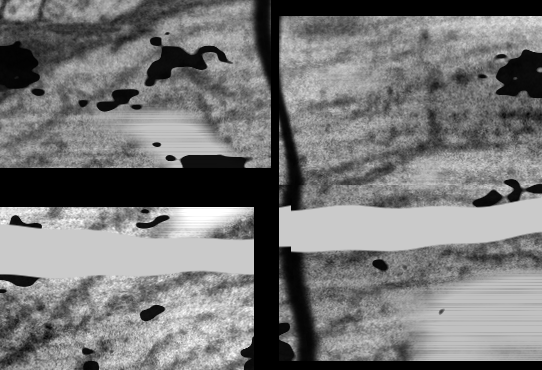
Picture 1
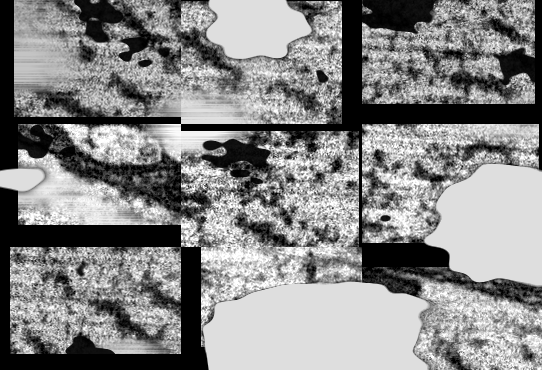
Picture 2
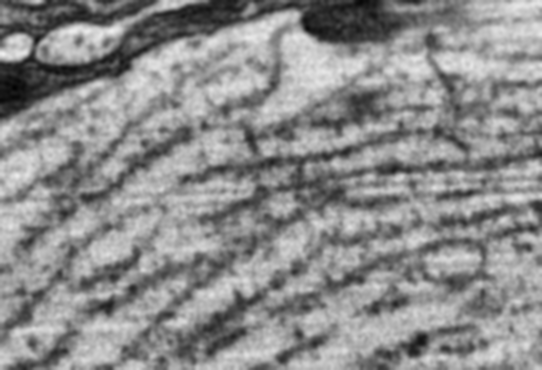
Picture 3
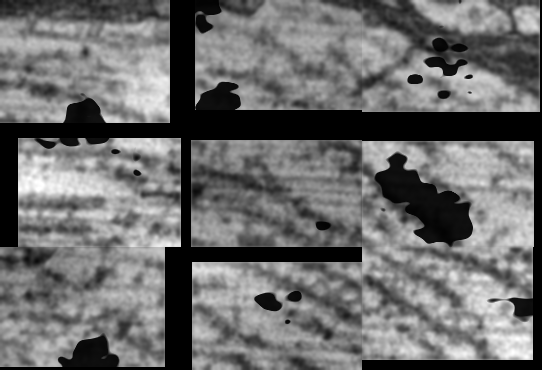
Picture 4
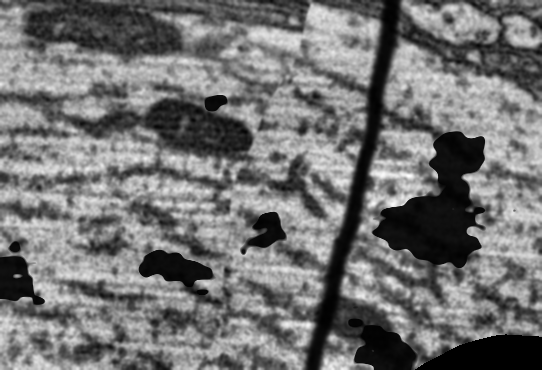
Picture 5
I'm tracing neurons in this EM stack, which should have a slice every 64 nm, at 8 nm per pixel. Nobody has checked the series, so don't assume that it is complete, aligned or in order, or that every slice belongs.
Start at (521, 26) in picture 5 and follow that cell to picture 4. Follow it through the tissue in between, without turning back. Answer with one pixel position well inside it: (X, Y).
(528, 20)

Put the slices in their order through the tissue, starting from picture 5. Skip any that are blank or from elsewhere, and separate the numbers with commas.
5, 3, 2, 1, 4

